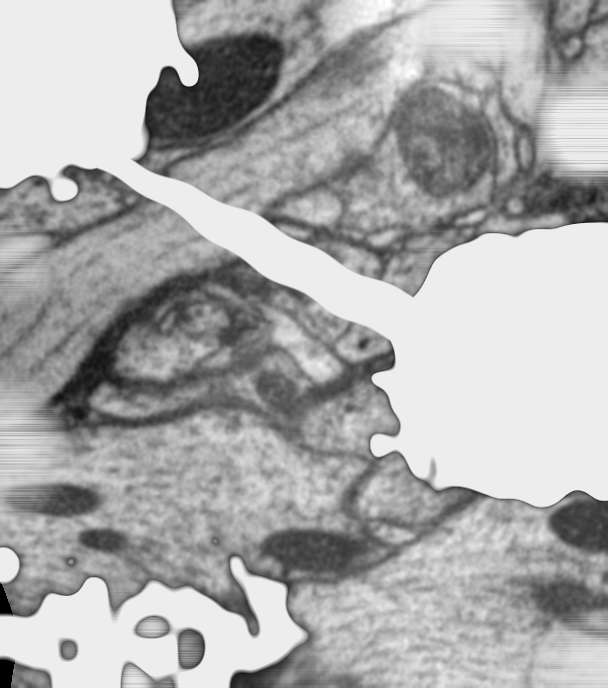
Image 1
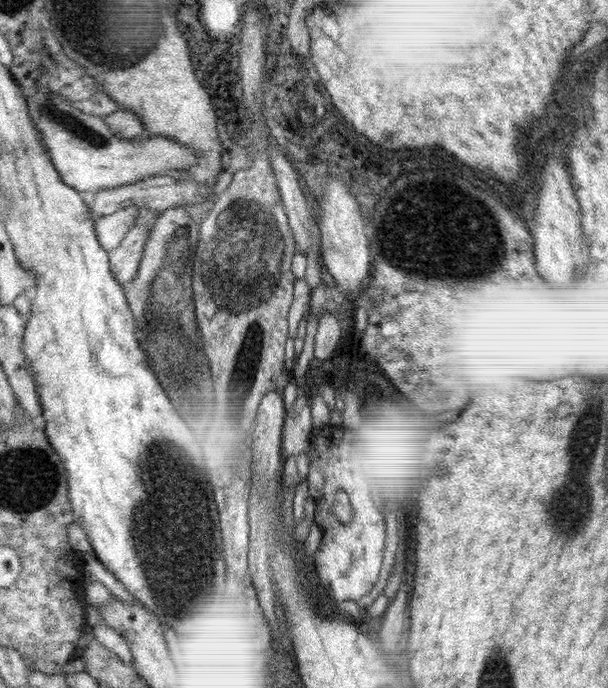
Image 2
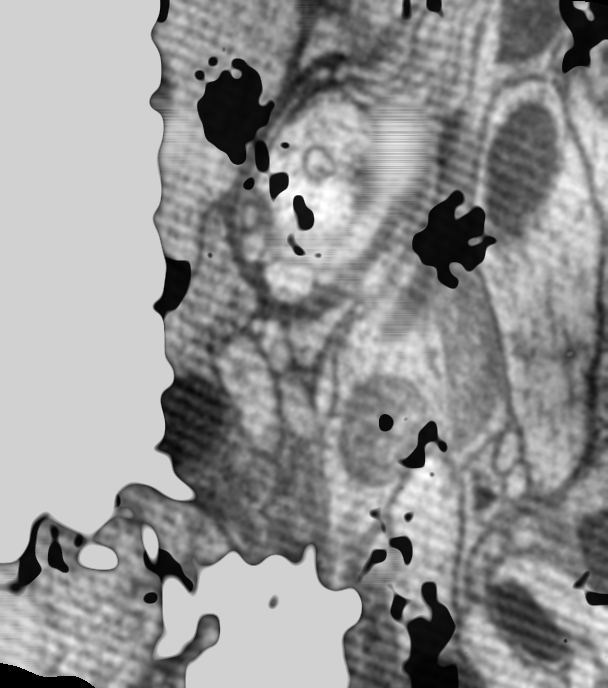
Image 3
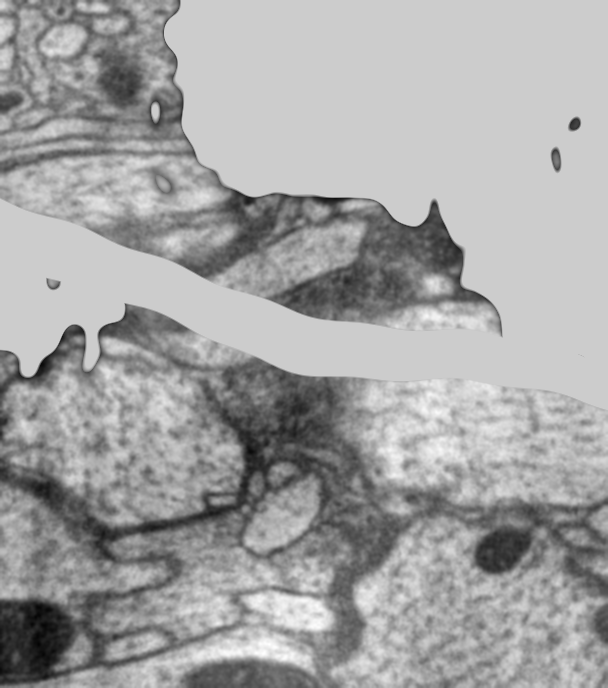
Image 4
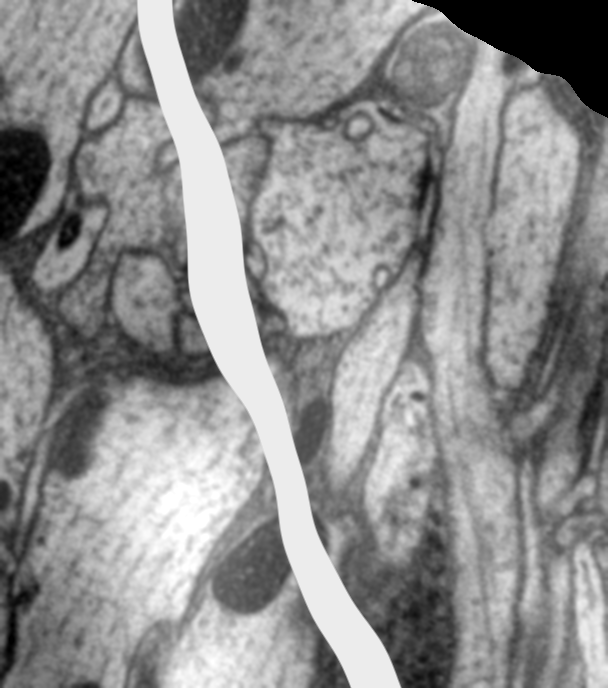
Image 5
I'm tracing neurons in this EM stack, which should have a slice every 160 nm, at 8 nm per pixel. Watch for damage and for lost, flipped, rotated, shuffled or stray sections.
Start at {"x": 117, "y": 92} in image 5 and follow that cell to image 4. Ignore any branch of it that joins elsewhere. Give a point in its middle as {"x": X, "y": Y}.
{"x": 140, "y": 645}

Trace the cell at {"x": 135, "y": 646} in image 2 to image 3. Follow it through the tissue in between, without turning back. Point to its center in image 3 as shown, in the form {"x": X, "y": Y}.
{"x": 596, "y": 138}

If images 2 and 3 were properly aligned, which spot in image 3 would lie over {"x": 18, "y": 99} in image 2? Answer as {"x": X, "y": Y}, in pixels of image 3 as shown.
{"x": 560, "y": 654}

